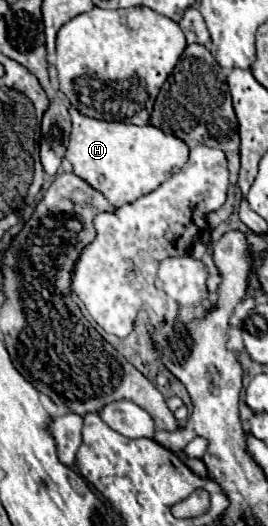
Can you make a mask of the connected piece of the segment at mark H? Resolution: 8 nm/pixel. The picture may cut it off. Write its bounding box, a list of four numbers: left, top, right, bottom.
[66,108,188,206]

